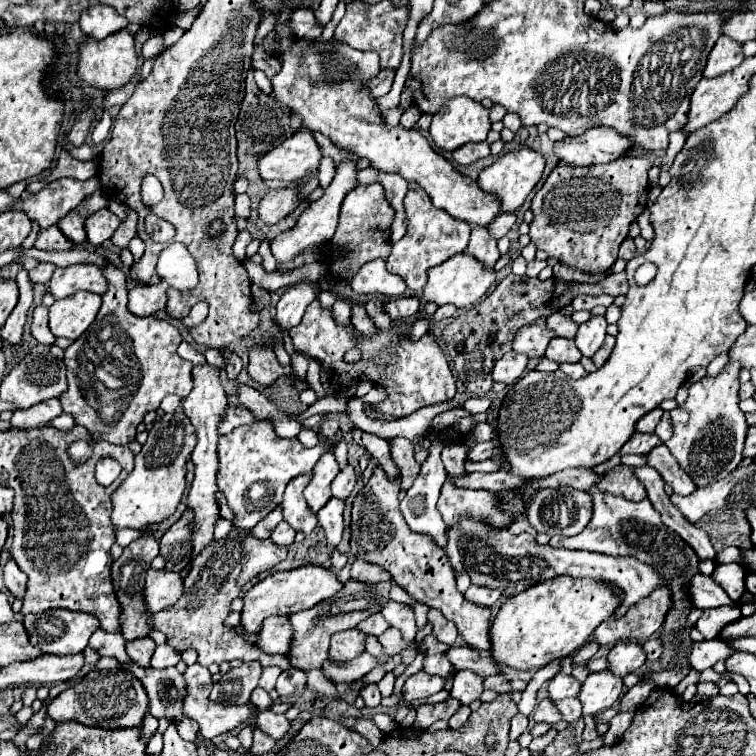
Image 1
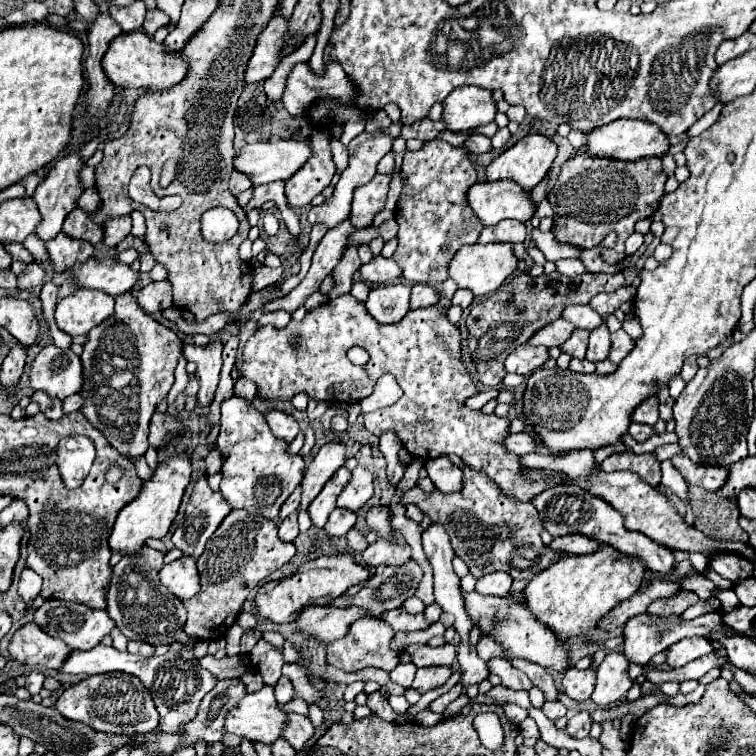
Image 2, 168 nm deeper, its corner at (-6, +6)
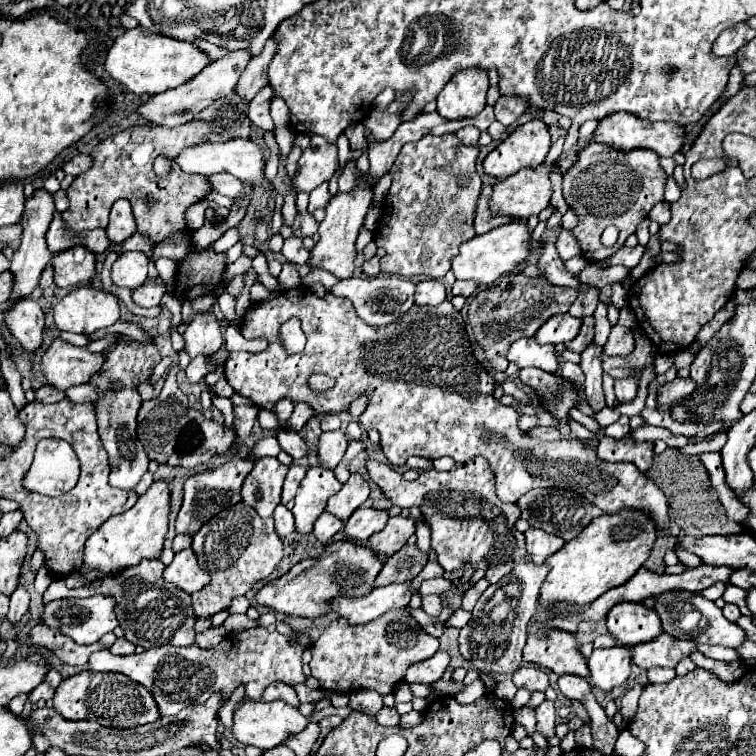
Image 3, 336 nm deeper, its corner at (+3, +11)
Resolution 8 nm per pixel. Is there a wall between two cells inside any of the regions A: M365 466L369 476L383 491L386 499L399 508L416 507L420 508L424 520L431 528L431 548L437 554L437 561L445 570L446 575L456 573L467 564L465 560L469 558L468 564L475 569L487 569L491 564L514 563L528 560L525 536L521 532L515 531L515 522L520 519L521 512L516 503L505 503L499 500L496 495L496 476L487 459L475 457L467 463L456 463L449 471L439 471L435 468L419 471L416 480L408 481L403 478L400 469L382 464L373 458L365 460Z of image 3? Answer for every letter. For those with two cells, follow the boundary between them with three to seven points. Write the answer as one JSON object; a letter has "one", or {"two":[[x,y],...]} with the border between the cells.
{"A":"one"}

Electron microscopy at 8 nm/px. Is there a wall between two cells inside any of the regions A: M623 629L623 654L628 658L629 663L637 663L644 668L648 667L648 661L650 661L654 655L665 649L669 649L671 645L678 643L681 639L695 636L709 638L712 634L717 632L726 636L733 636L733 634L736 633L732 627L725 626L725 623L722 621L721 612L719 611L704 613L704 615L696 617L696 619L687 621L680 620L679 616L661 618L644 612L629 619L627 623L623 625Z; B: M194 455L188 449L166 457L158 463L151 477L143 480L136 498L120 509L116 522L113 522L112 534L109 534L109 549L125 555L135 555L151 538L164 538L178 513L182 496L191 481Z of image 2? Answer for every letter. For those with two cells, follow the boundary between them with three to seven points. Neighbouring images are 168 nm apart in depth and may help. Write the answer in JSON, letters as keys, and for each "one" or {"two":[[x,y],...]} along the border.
{"A":"one","B":"one"}

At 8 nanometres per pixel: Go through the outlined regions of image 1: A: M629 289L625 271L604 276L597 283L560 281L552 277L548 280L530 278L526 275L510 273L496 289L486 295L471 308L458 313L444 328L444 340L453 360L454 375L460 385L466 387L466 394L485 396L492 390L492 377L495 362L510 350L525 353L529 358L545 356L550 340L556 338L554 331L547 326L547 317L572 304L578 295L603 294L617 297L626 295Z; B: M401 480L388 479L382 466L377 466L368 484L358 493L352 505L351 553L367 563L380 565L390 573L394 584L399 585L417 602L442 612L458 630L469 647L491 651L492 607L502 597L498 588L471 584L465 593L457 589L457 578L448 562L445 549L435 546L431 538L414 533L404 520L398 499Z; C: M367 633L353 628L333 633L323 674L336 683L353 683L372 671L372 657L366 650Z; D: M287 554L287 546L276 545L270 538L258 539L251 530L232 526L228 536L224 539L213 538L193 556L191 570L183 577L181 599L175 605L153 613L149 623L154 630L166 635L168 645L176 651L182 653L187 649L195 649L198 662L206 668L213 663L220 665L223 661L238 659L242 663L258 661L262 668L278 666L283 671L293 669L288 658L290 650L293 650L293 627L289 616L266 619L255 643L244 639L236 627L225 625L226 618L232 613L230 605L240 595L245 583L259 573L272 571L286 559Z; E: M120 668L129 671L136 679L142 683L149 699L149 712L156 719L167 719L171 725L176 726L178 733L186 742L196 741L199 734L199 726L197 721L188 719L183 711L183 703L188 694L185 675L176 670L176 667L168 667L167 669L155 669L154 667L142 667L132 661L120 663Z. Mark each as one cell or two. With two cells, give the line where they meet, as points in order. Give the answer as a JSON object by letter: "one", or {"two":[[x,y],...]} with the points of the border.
{"A":{"two":[[546,318],[538,317],[529,324],[522,326],[514,335],[512,341],[513,349]]},"B":{"two":[[464,593],[463,595],[468,600],[489,607]]},"C":{"two":[[364,652],[345,662],[335,663],[328,660]]},"D":{"two":[[254,643],[270,653],[282,654],[287,657]]},"E":"one"}

